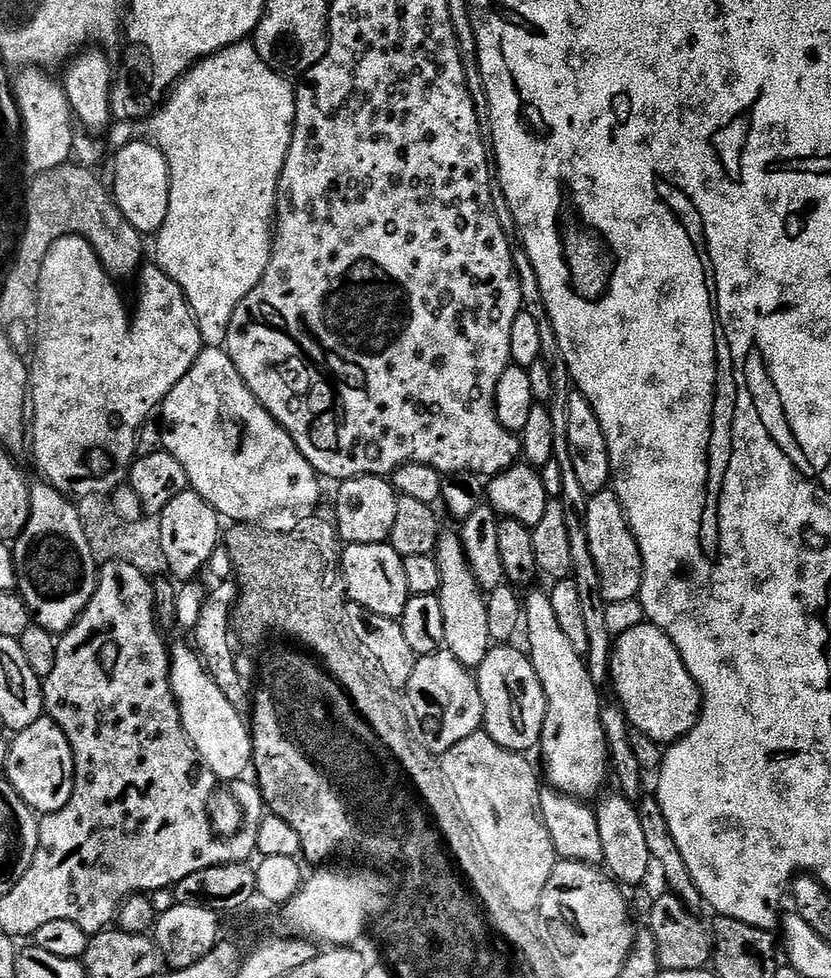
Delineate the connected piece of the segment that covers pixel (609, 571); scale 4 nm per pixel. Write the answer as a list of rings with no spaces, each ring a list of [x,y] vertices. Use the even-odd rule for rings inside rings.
[[[615,491],[591,493],[587,497],[583,517],[590,554],[593,555],[594,566],[597,567],[605,603],[609,605],[637,599],[644,577],[644,559],[632,533],[632,527],[628,525],[622,502],[617,498]]]

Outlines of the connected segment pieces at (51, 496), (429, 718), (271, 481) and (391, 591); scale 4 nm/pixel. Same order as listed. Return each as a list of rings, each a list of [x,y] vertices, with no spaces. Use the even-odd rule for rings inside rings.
[[[33,483],[30,488],[32,513],[28,516],[28,525],[12,544],[16,579],[19,594],[28,603],[28,609],[32,612],[35,623],[51,632],[63,634],[84,613],[86,606],[94,598],[98,565],[90,550],[90,542],[86,542],[86,530],[82,530],[79,507],[51,484],[39,483]]]
[[[446,650],[419,657],[406,689],[406,716],[413,738],[426,751],[448,752],[458,746],[462,738],[470,738],[470,734],[484,727],[484,703],[475,675]]]
[[[205,347],[198,354],[198,358],[194,362],[194,366],[190,366],[190,370],[186,374],[186,378],[182,378],[182,382],[178,382],[178,386],[174,386],[174,390],[170,390],[170,394],[164,399],[162,405],[162,413],[164,412],[164,420],[162,419],[164,449],[172,455],[175,460],[180,463],[182,470],[186,470],[188,482],[191,491],[198,493],[202,498],[206,498],[206,502],[210,502],[210,506],[219,512],[221,517],[228,522],[260,522],[263,516],[268,516],[271,512],[280,512],[283,508],[306,508],[302,510],[312,510],[316,503],[320,500],[320,483],[321,477],[310,466],[310,462],[298,450],[298,446],[290,438],[290,434],[279,424],[275,418],[269,414],[256,395],[246,386],[246,382],[238,374],[238,370],[234,366],[232,359],[228,357],[224,348]]]
[[[349,544],[342,552],[342,573],[347,588],[347,599],[361,604],[374,614],[397,619],[408,605],[410,593],[406,586],[404,557],[399,556],[391,544]]]

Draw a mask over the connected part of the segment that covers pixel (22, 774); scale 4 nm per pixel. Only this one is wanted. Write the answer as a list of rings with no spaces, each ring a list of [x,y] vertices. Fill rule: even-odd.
[[[46,714],[41,716],[26,730],[15,733],[8,745],[8,767],[6,779],[14,791],[37,814],[47,814],[62,810],[74,794],[74,754],[66,734]]]

